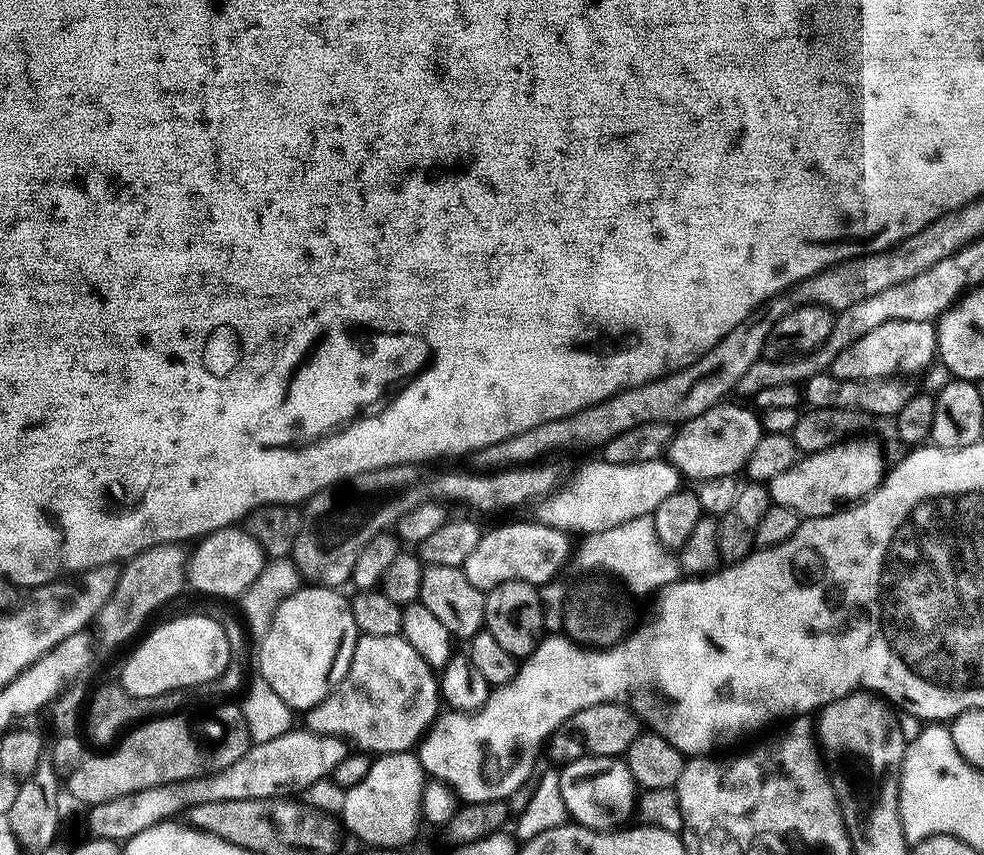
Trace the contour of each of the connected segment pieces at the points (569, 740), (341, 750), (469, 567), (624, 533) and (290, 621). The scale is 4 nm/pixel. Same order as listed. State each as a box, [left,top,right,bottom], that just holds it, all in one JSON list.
[[546,704,642,766],[238,730,350,799],[462,522,569,590],[580,514,681,597],[258,586,358,710]]

